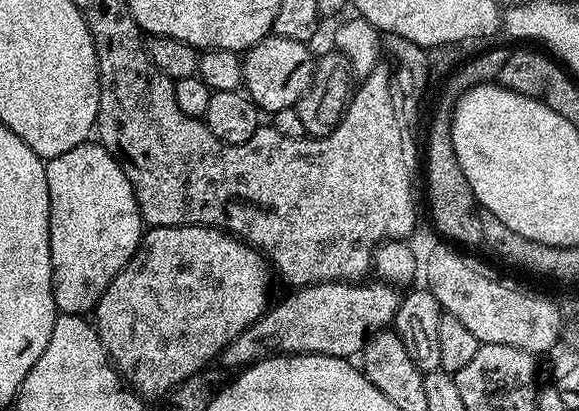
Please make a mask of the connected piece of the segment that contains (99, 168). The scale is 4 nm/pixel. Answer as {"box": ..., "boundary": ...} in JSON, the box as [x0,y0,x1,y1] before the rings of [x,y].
{"box":[46,139,145,315],"boundary":[[[88,139],[82,145],[73,147],[73,151],[65,151],[65,155],[57,155],[46,162],[47,182],[49,183],[49,251],[51,252],[51,290],[55,296],[55,307],[59,313],[74,313],[87,315],[99,304],[101,295],[113,283],[113,279],[127,266],[129,259],[139,249],[139,243],[143,240],[145,226],[143,216],[139,214],[139,204],[135,198],[133,187],[125,175],[125,171],[119,166],[115,156],[108,149],[94,140]]]}

